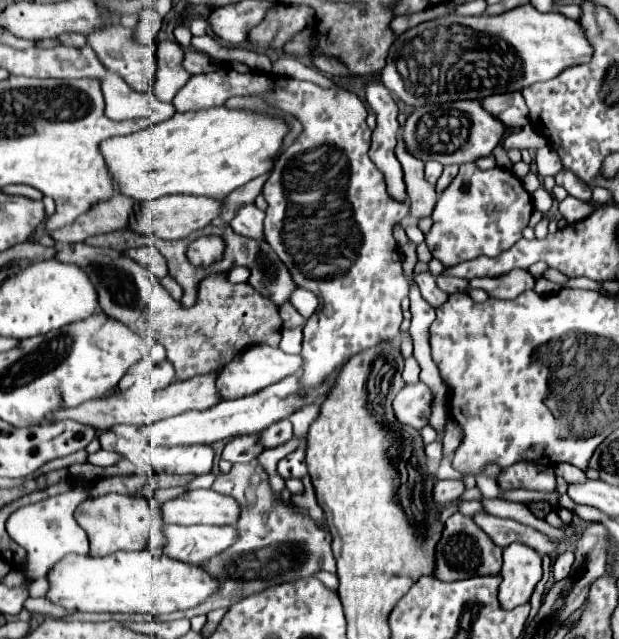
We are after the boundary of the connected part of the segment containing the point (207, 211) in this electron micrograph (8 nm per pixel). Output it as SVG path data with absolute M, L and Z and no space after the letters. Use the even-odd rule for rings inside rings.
M167 195L159 197L155 201L139 203L139 217L135 217L135 225L131 225L133 231L153 235L165 241L183 239L191 235L197 229L203 229L211 225L213 219L217 219L223 211L223 199L211 199L211 197L195 197L195 195Z

